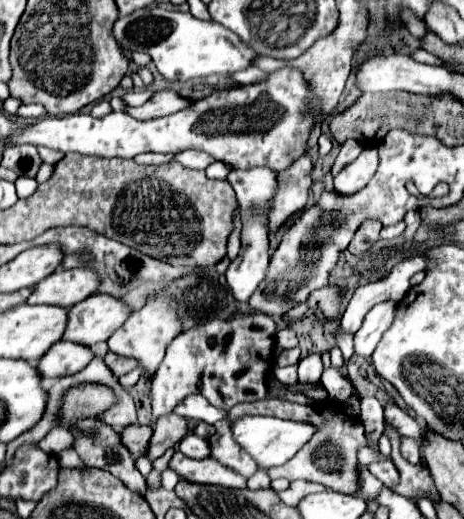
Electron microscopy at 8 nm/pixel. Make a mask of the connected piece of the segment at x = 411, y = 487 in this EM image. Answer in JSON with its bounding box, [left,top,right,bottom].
[385,426,439,500]

